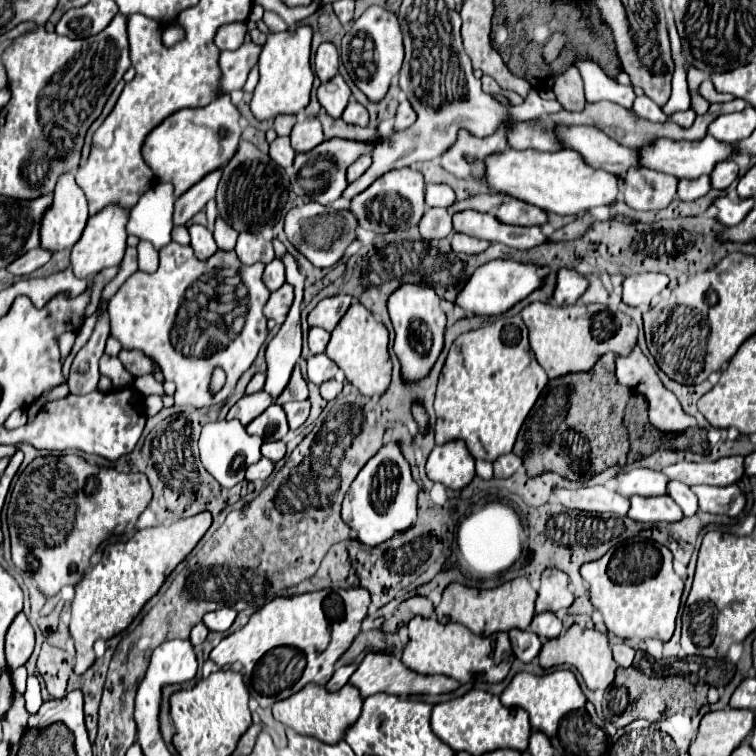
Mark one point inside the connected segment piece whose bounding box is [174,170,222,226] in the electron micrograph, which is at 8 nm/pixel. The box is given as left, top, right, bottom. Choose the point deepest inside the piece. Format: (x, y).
(195, 199)

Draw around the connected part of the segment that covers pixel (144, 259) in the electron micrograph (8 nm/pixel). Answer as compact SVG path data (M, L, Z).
M141 240L137 245L138 270L154 272L158 268L158 250L150 246L150 242Z

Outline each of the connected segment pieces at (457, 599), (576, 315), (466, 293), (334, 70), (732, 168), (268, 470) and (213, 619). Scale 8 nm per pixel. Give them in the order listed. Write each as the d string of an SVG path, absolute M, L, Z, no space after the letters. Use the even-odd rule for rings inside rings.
M514 578L492 589L468 587L457 582L448 585L442 594L441 602L436 608L438 620L456 620L466 624L474 634L490 636L494 632L508 632L512 628L526 630L534 616L536 590L530 586L526 578Z
M532 302L522 310L522 320L528 326L528 334L530 334L530 348L538 360L538 364L546 370L548 378L558 378L564 374L572 374L572 372L588 372L596 360L606 354L606 352L614 352L616 356L626 356L630 354L630 350L636 346L636 336L638 336L638 326L636 322L626 316L626 314L614 314L608 308L600 306L600 304L592 304L592 306L562 306L556 308L552 304L542 304L542 302Z
M494 260L480 266L472 278L466 282L464 290L460 292L460 306L472 314L482 316L496 316L510 310L516 302L524 300L534 290L542 288L542 278L538 276L538 266L530 262L516 262L516 260Z
M322 42L314 56L314 70L320 82L328 82L338 74L338 50L332 42Z
M734 160L718 162L714 172L710 174L714 190L726 190L738 178L738 164Z
M260 458L254 466L250 466L246 470L246 480L262 482L262 480L266 480L272 474L272 470L274 470L274 464L268 458Z
M222 608L222 610L214 610L214 612L206 612L204 614L204 624L208 630L214 630L214 632L224 632L232 626L236 618L236 612L230 610L230 608Z

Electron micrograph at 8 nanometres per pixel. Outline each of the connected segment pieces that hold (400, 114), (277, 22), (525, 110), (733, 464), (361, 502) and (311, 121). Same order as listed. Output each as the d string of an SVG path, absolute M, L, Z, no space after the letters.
M400 94L400 98L398 98L398 110L396 110L396 120L394 120L394 130L404 130L414 120L416 120L416 114L414 114L410 102L406 100L404 94Z
M264 12L264 22L266 22L266 26L269 29L269 34L286 31L288 29L285 22L277 14L274 14L274 12Z
M530 92L520 106L510 108L514 120L528 120L528 118L534 118L534 116L548 116L548 114L558 112L558 110L562 110L562 106L558 106L556 100L542 100L538 96L538 92Z
M728 456L716 462L678 462L662 470L670 480L692 484L710 484L710 486L728 486L738 482L744 476L744 456Z
M388 442L372 456L352 482L344 502L342 520L358 532L358 542L366 546L378 546L390 540L394 534L408 530L416 522L416 496L418 484L410 474L410 466L398 450L396 442Z
M310 116L310 118L304 118L302 122L298 122L292 128L290 140L292 140L292 148L296 152L310 152L314 146L322 144L324 134L322 134L322 126L320 126L318 118Z

